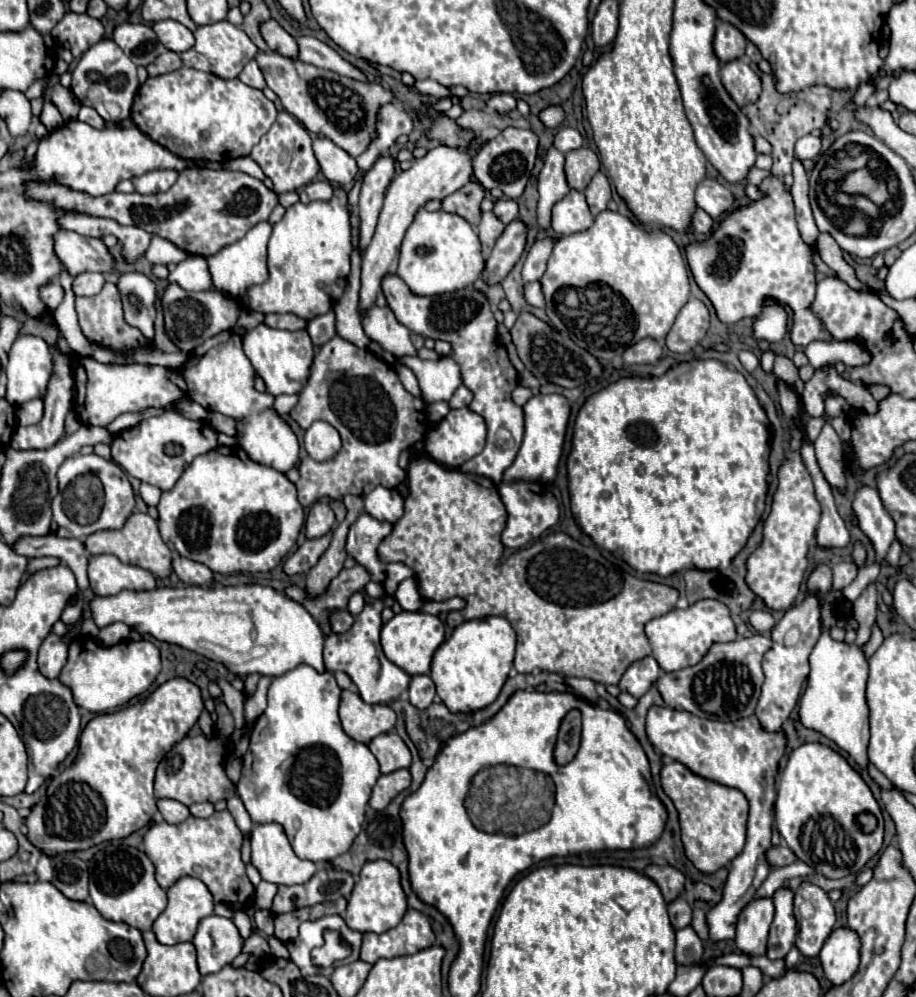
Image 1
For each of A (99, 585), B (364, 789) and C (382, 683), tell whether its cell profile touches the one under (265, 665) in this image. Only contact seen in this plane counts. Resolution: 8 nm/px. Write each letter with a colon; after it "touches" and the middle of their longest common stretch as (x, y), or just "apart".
A: touches (127, 590)
B: touches (298, 666)
C: touches (322, 652)

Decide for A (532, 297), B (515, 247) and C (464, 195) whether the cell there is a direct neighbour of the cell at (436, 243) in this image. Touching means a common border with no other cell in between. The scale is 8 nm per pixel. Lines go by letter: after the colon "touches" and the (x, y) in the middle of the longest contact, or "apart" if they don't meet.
A: apart
B: touches (483, 269)
C: touches (459, 216)

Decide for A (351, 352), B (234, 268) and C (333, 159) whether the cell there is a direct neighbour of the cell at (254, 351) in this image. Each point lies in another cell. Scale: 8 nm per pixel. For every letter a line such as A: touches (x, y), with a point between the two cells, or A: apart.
A: touches (309, 375)
B: apart
C: apart

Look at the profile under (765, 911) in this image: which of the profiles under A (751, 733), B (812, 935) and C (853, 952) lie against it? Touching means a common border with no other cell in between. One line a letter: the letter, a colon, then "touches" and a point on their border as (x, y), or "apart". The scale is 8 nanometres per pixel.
A: touches (738, 916)
B: apart
C: apart

